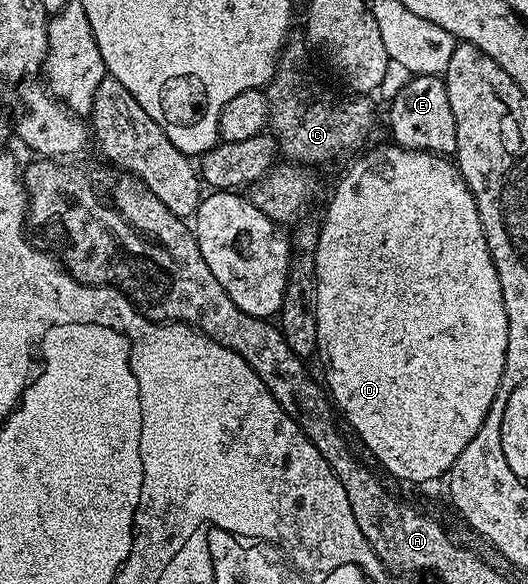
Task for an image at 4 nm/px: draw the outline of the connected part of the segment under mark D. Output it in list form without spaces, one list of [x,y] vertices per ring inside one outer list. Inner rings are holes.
[[[387,142],[381,148],[372,148],[348,168],[348,173],[336,184],[324,224],[319,225],[320,237],[316,251],[316,285],[318,286],[318,360],[324,363],[323,383],[339,415],[356,431],[356,436],[368,447],[368,452],[400,480],[424,484],[427,480],[443,477],[454,466],[458,454],[470,446],[474,434],[488,417],[502,374],[506,366],[508,345],[508,315],[502,302],[502,282],[488,249],[488,239],[482,230],[482,218],[476,209],[474,194],[462,178],[460,169],[449,157],[435,156]]]

